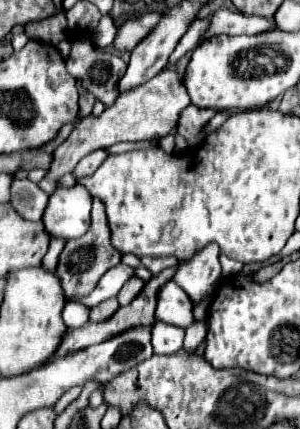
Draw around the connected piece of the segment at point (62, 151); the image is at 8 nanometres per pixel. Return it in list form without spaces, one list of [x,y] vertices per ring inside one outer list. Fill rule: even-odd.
[[[161,70],[149,82],[119,94],[115,104],[105,108],[105,112],[99,118],[95,118],[95,116],[83,118],[73,128],[69,138],[61,146],[55,148],[53,164],[49,168],[49,174],[39,182],[39,188],[47,194],[53,194],[57,188],[57,184],[55,184],[57,178],[63,174],[71,174],[73,168],[77,166],[77,162],[97,148],[107,148],[117,142],[161,140],[163,136],[171,134],[173,128],[177,128],[181,110],[185,110],[187,106],[189,106],[189,96],[187,96],[187,90],[185,90],[181,78],[177,76],[177,72],[175,70]]]

